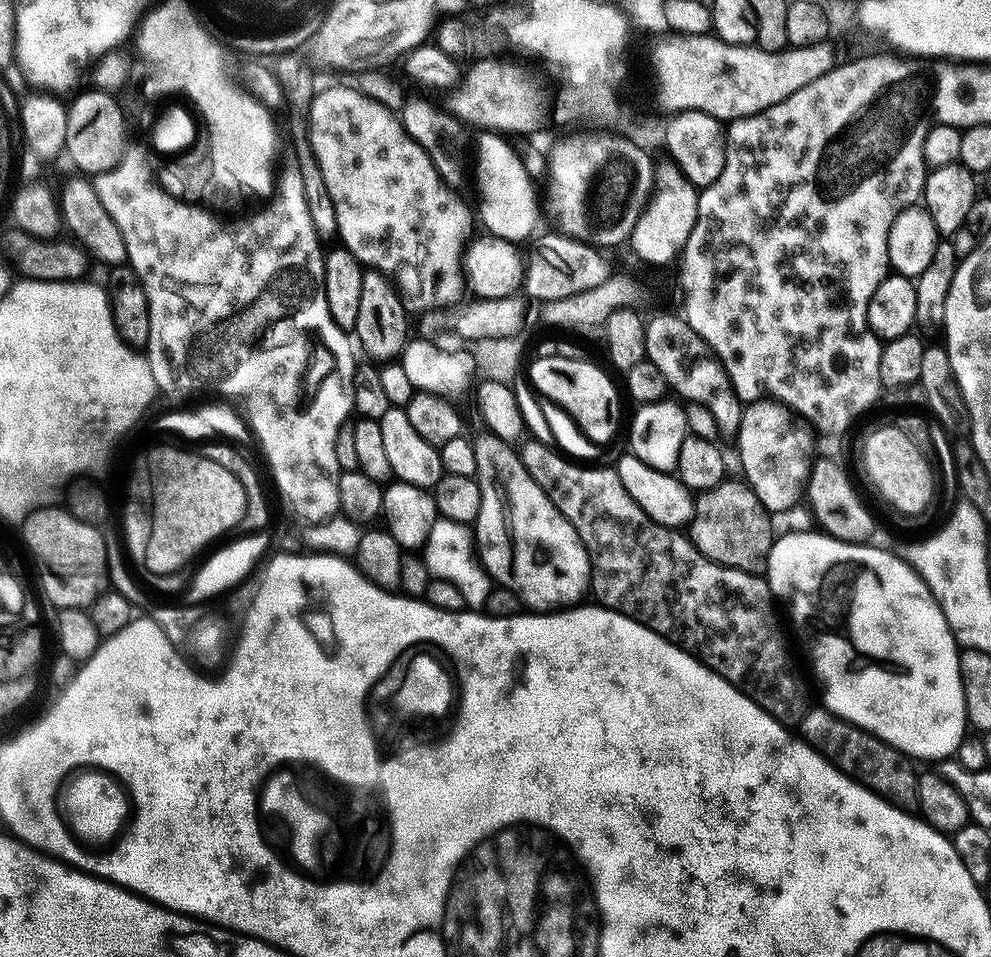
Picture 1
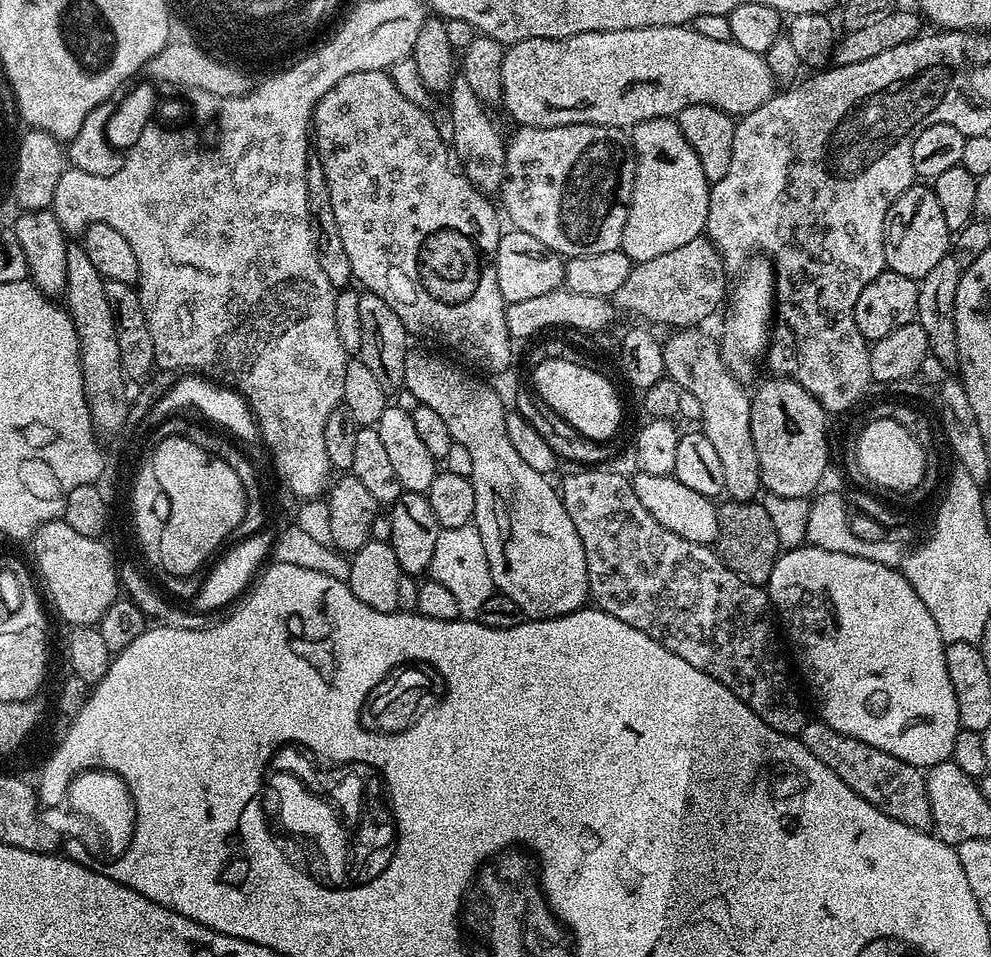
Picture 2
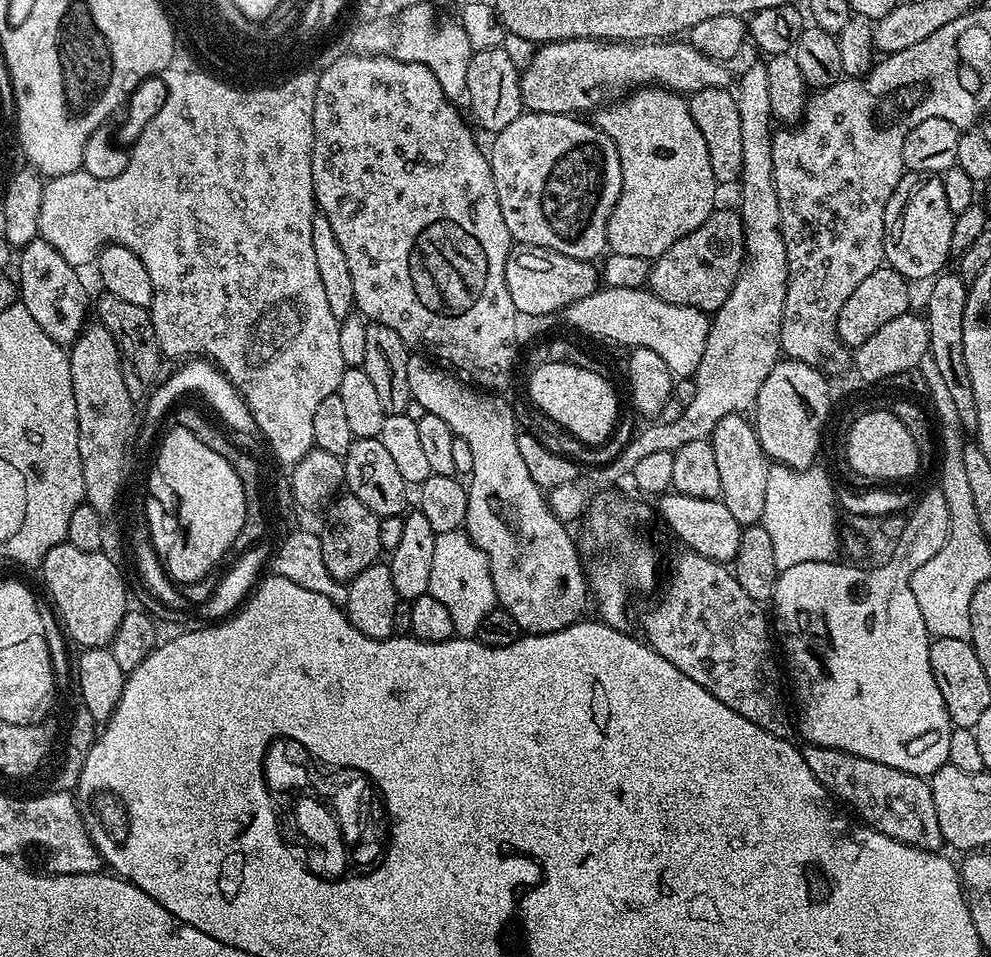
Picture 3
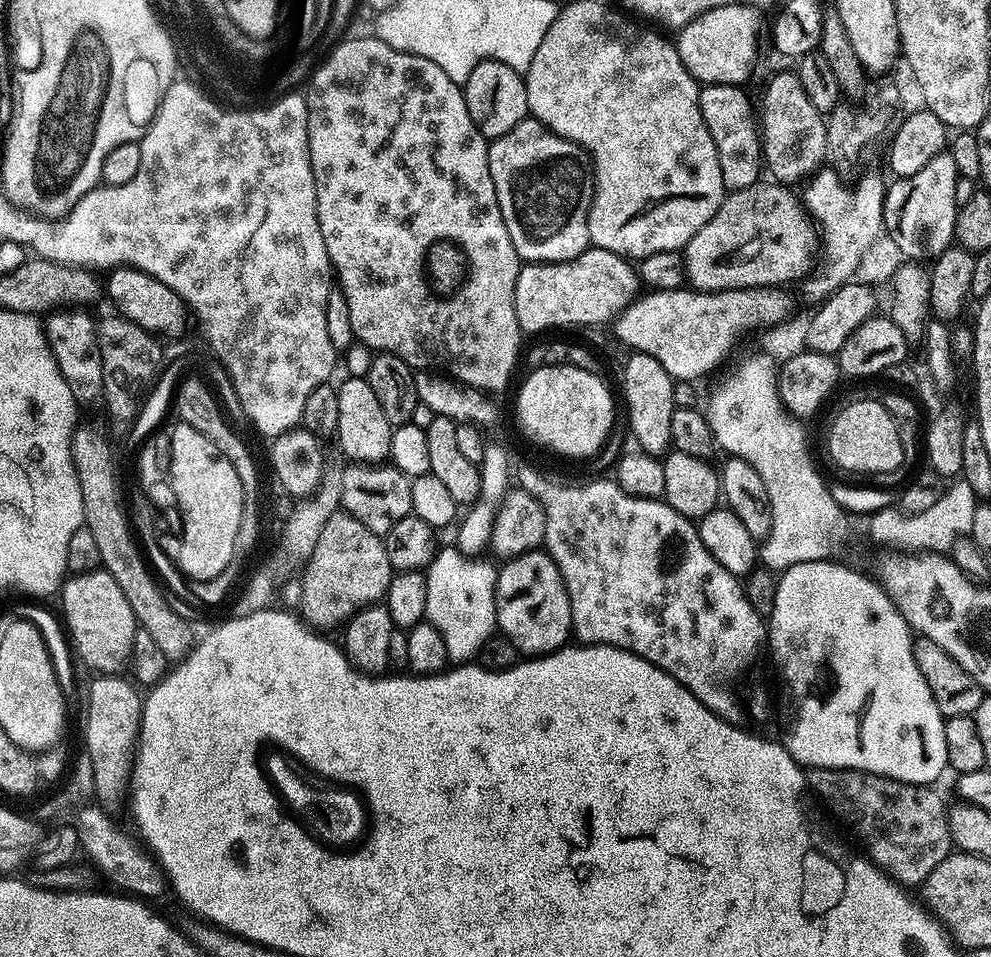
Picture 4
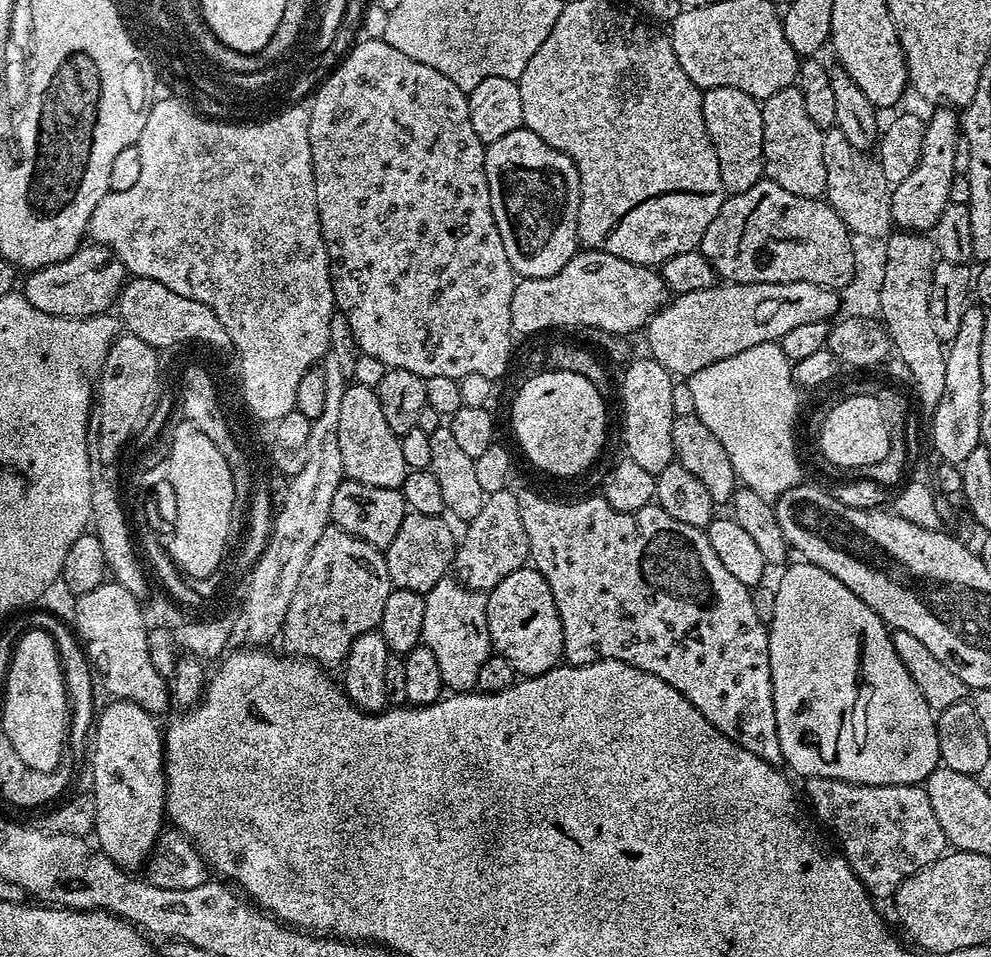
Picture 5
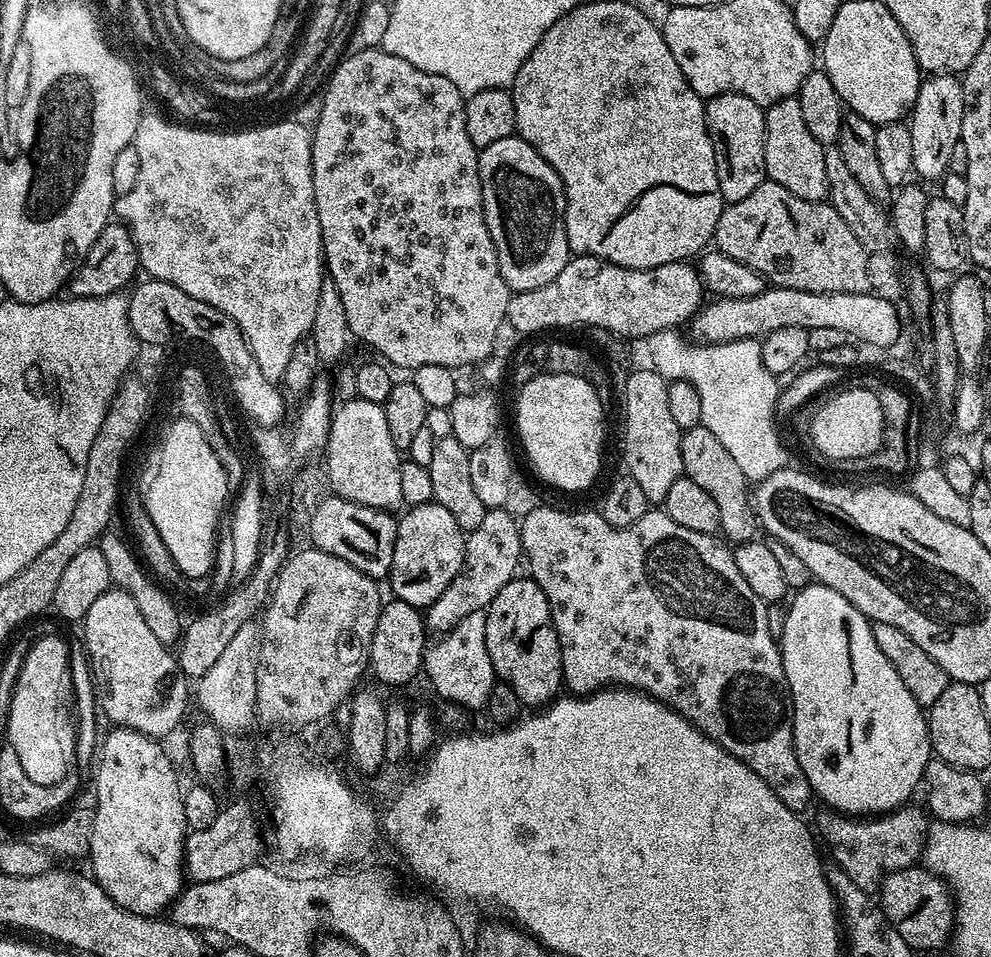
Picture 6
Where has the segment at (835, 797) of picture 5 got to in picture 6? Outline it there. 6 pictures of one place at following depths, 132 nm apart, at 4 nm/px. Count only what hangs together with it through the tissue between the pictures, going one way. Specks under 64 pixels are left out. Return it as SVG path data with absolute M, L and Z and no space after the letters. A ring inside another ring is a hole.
M901 806L894 812L870 817L849 816L835 810L824 810L816 820L816 828L828 843L835 867L851 874L854 886L869 894L875 893L890 874L913 867L924 855L930 827L925 809Z

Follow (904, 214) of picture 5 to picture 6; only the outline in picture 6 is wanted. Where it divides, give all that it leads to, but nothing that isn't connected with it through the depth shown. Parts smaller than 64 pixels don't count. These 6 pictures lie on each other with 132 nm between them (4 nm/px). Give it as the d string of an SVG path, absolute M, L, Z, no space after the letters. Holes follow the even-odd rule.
M928 74L920 81L920 89L916 101L912 103L910 113L910 139L914 145L913 173L921 181L939 181L948 171L950 153L958 146L962 134L962 118L964 117L964 86L952 74Z

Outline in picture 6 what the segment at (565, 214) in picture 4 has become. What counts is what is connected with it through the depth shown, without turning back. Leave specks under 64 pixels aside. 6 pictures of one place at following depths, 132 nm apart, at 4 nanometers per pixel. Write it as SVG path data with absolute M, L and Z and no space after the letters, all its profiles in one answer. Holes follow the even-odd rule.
M519 134L501 138L499 142L490 142L490 146L479 149L478 178L482 186L482 202L486 214L486 226L490 230L490 238L494 238L494 250L498 254L498 270L502 270L502 278L513 293L526 290L538 290L538 286L546 286L568 264L570 253L566 226L564 225L564 187L562 178L530 146Z

